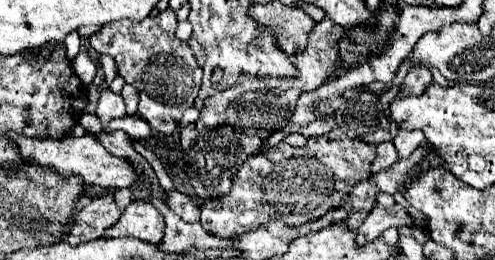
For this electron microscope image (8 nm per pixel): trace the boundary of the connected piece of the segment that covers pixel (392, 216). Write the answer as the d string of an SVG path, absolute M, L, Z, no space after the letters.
M394 204L390 208L384 206L374 206L364 224L358 228L358 238L356 242L372 242L378 238L386 228L400 228L400 226L410 226L414 218L408 214L408 210L400 204Z

